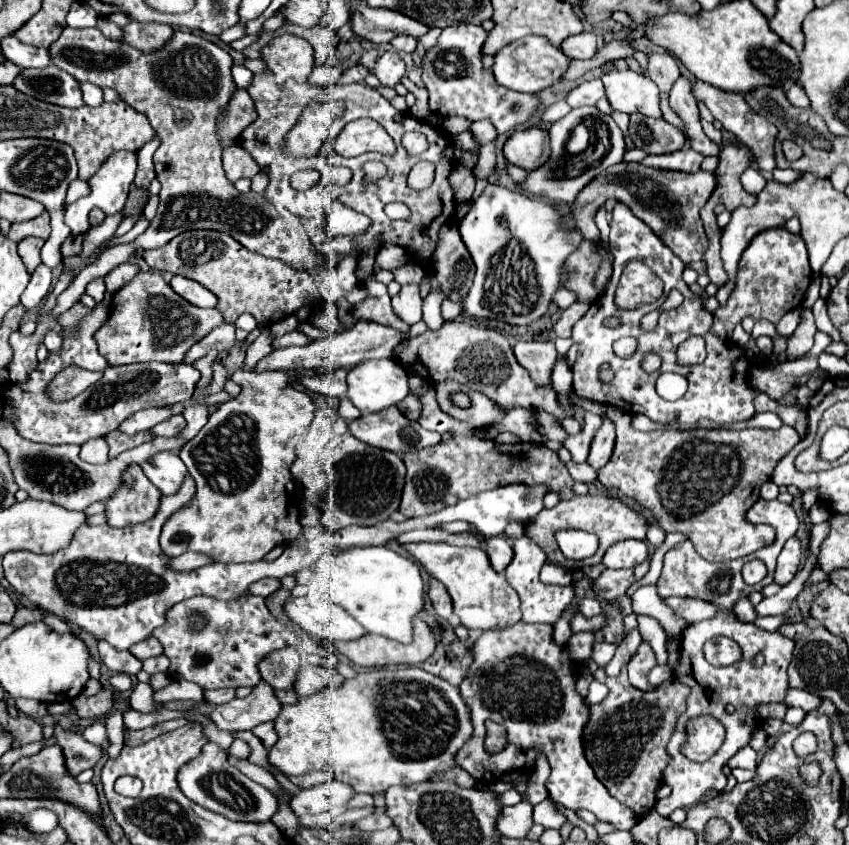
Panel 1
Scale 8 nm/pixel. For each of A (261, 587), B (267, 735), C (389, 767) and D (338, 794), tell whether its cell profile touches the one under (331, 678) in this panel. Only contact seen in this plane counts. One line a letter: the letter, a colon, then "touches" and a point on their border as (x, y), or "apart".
A: apart
B: apart
C: touches (322, 689)
D: apart

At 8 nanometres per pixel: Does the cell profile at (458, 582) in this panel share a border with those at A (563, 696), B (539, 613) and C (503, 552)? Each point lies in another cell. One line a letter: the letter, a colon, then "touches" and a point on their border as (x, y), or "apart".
A: touches (502, 628)
B: touches (516, 593)
C: touches (489, 561)

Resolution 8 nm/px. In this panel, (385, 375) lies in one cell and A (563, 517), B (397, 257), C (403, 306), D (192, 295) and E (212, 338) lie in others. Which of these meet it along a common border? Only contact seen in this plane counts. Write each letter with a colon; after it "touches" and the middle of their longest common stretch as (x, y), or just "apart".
A: apart
B: apart
C: apart
D: apart
E: apart

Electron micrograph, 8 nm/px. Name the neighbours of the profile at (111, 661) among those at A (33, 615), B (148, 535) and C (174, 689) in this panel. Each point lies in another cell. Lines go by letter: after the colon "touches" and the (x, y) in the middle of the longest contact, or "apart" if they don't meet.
A: apart
B: touches (112, 645)
C: apart

